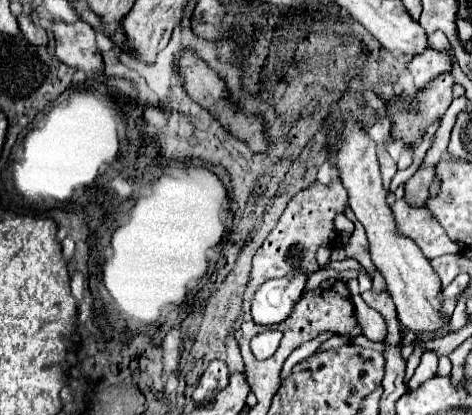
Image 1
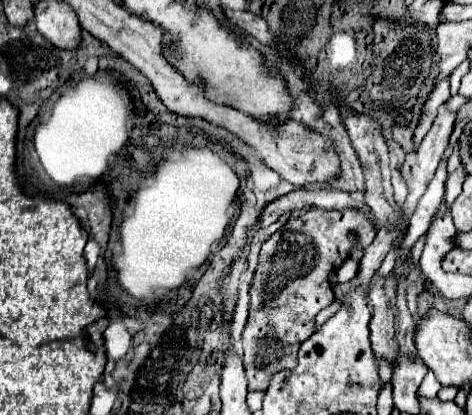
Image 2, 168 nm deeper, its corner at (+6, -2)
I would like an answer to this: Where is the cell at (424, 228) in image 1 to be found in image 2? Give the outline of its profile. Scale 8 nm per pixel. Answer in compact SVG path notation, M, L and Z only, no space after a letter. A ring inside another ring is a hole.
M310 208L300 212L298 218L290 218L288 224L278 230L270 240L264 242L260 252L260 262L256 268L256 276L250 288L250 316L244 330L244 368L248 376L248 390L266 390L270 384L270 378L280 370L292 370L296 368L298 360L298 348L308 336L314 332L312 320L316 314L330 306L334 300L334 292L330 286L330 272L336 272L344 260L348 260L352 248L358 244L360 248L368 248L376 236L374 226L368 222L368 218L358 210L320 210ZM348 234L356 234L358 240L352 240ZM260 340L260 342L258 342Z

